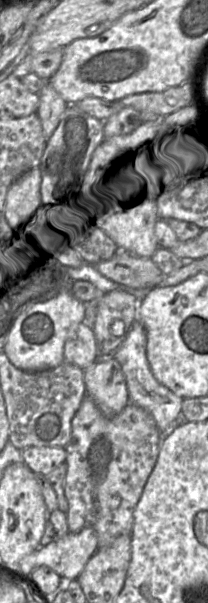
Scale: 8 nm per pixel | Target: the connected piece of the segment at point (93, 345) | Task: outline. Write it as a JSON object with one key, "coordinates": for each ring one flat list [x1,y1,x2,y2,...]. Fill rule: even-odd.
{"coordinates":[[82,322,65,342,64,362,74,364,84,370,97,359,97,343,94,332]]}

